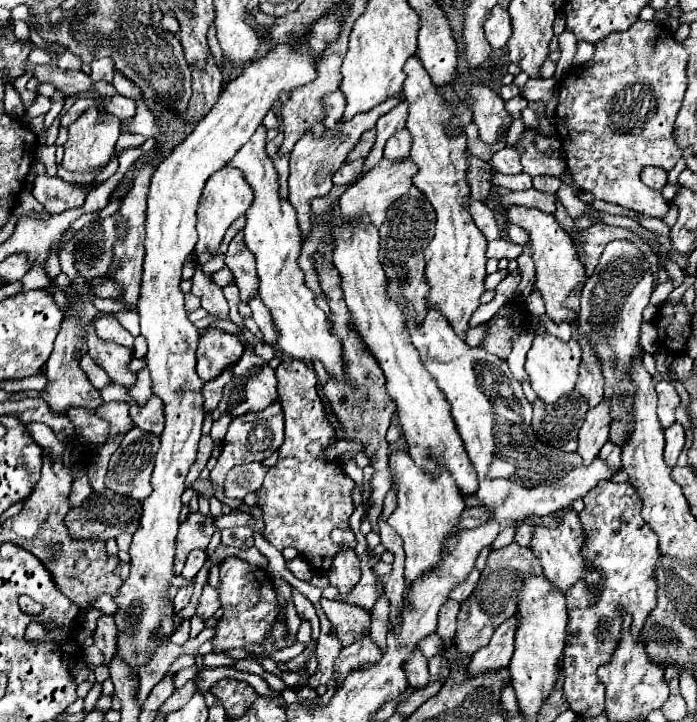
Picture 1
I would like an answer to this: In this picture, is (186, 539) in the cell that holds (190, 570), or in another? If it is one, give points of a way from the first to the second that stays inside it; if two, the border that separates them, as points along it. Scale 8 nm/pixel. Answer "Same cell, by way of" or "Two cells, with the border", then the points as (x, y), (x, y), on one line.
Two cells, with the border (181, 576), (187, 557), (194, 550), (206, 551)

